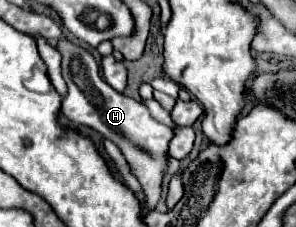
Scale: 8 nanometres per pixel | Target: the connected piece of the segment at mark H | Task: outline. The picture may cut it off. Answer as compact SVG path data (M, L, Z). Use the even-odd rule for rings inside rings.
M60 38L56 48L62 56L62 76L68 84L68 94L62 100L62 114L74 124L100 132L120 148L132 174L144 188L146 208L154 208L162 194L162 178L168 168L168 144L174 138L174 130L156 122L142 102L136 102L108 86L100 74L98 60L86 48L72 44L66 38Z

